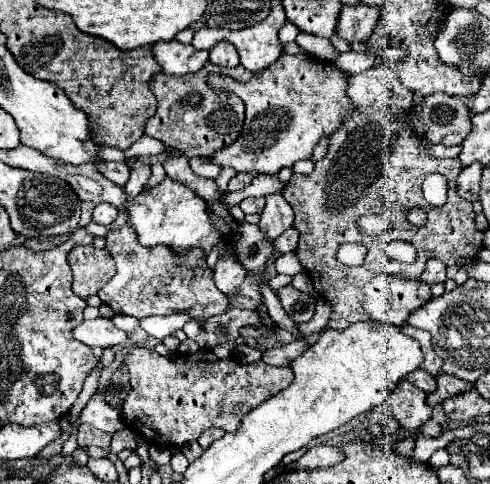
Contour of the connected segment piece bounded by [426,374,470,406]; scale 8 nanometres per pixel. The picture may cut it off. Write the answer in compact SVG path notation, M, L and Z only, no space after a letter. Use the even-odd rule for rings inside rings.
M440 374L440 376L436 378L436 384L438 384L438 388L426 396L428 406L442 404L448 396L462 394L464 390L468 390L468 388L470 388L470 384L468 384L468 382L464 382L464 380L456 380L454 376L446 376L446 374Z

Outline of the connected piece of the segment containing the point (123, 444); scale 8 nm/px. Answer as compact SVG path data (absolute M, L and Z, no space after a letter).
M122 428L112 437L110 454L118 454L120 450L136 450L136 434L130 428Z

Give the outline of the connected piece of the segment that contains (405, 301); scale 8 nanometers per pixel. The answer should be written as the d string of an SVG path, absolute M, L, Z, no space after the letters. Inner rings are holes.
M382 274L364 286L364 308L374 320L384 324L402 326L428 300L432 300L432 292L422 280Z

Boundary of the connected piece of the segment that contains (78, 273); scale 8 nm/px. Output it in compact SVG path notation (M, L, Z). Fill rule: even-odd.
M94 246L72 248L72 252L68 252L68 264L74 274L72 290L82 300L88 300L88 296L98 294L98 290L116 272L110 252Z

